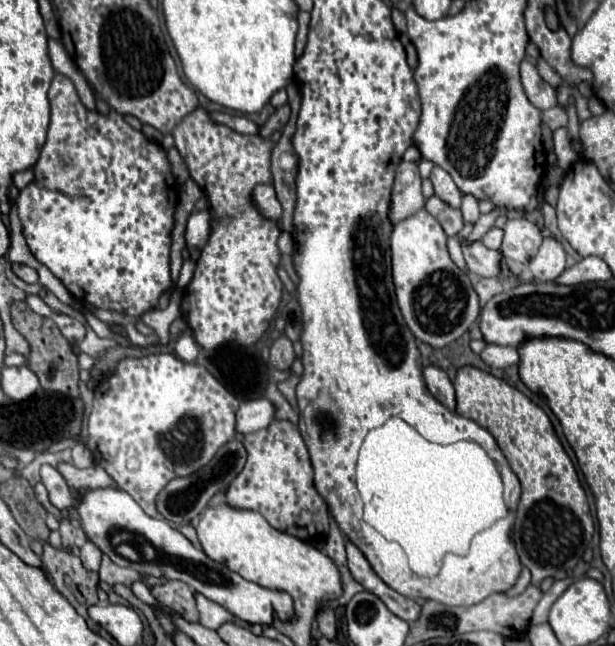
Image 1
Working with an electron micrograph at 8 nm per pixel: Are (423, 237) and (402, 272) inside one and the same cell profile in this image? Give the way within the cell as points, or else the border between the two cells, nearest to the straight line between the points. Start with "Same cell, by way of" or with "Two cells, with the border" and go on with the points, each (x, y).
Same cell, by way of (411, 269)

